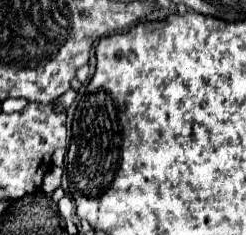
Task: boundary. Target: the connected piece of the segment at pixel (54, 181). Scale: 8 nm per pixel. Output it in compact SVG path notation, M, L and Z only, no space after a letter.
M51 166L45 174L41 186L42 191L46 195L50 195L57 187L61 185L64 169L61 167Z

